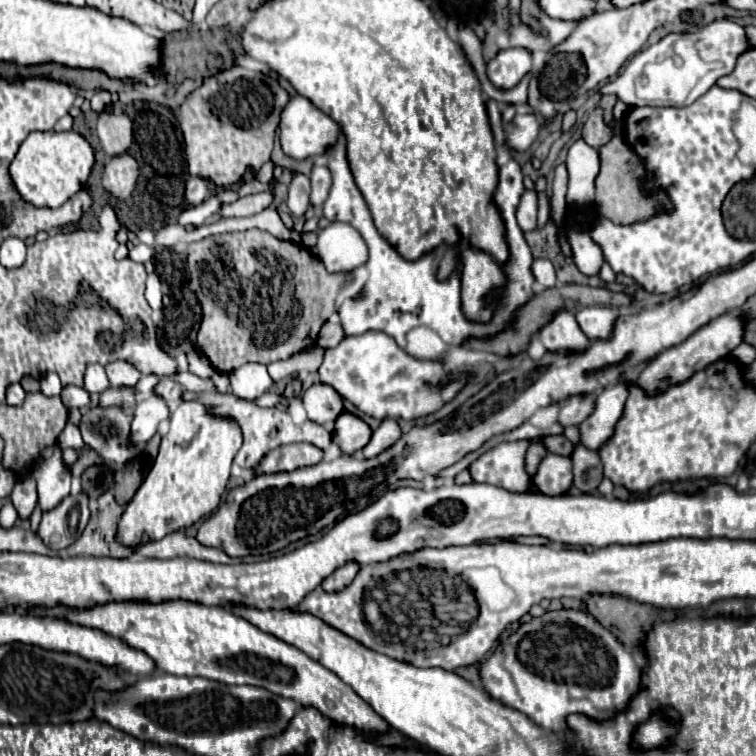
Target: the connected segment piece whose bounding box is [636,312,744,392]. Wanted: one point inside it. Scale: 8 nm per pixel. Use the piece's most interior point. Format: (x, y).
(715, 341)

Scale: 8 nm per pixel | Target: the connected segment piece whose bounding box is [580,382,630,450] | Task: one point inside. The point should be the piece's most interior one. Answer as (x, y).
(599, 426)

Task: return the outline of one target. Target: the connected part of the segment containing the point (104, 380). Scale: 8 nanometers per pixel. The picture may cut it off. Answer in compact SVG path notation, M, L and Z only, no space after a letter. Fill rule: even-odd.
M90 364L88 366L86 376L84 376L84 386L88 392L96 392L96 394L102 394L110 386L106 370L102 364Z

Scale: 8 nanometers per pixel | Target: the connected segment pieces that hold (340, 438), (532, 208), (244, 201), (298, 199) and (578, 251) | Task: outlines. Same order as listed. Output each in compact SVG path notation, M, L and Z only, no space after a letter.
M348 412L340 414L336 420L336 428L332 434L332 442L344 452L344 454L354 454L362 450L372 436L372 430L364 420L358 416L352 416Z
M526 190L524 196L522 196L522 200L520 200L518 212L516 212L518 226L520 226L524 232L536 228L536 212L538 212L536 192L534 192L534 190Z
M260 192L260 194L244 196L244 198L238 198L232 204L222 204L220 206L220 216L222 218L230 218L230 216L252 216L252 214L258 214L264 208L268 208L272 202L274 202L274 196L270 192Z
M296 174L292 184L288 186L288 198L286 198L286 206L290 208L292 216L302 218L306 214L306 210L310 208L310 180L304 174Z
M568 230L568 240L572 244L574 264L578 266L578 270L586 276L598 274L598 270L604 262L604 256L602 256L602 248L598 248L598 244L594 244L594 240L590 240L590 234Z

